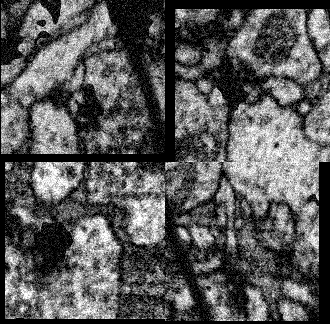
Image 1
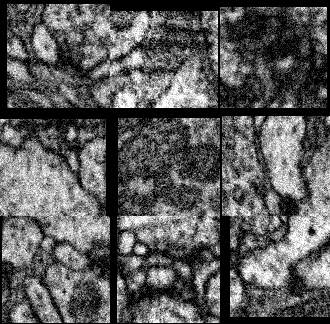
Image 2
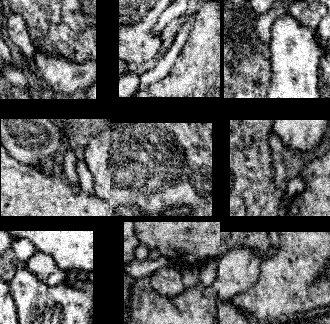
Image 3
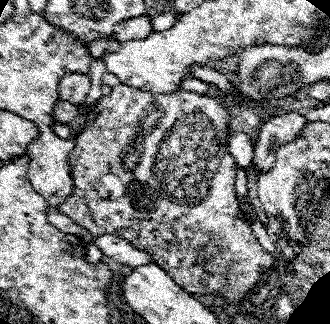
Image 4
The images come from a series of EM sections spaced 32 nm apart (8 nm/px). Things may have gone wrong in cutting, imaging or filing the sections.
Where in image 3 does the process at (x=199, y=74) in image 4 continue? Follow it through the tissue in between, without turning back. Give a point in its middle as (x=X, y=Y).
(x=70, y=163)

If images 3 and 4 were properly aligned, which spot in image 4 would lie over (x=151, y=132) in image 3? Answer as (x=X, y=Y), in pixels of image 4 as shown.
(x=204, y=178)

